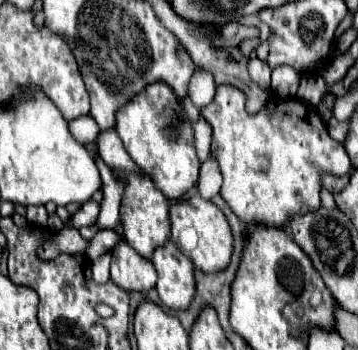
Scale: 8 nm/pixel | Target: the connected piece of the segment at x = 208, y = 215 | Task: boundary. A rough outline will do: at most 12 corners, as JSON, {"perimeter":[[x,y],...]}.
{"perimeter":[[177,200],[171,240],[201,272],[229,266],[231,228],[213,202]]}

